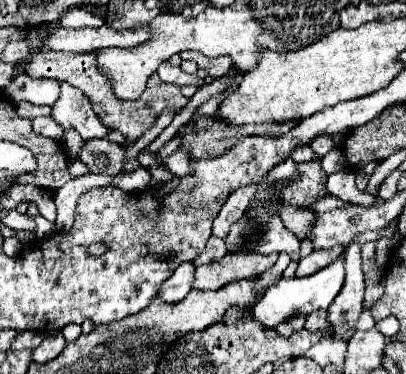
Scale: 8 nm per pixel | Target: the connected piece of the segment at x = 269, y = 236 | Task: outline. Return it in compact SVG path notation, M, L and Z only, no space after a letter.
M244 215L240 221L236 221L226 237L228 251L254 251L268 255L272 251L276 253L288 253L292 261L300 261L300 239L290 233L280 217L272 215L270 223L266 227L256 227L256 223Z

